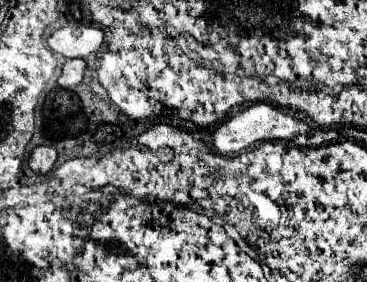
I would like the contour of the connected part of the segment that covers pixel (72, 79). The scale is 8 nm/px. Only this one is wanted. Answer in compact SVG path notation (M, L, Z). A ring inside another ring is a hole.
M83 58L67 60L65 66L63 66L63 74L59 76L59 86L61 88L77 86L83 80L83 76L85 76L85 68L87 68L87 62Z

